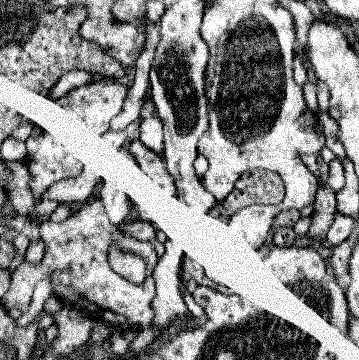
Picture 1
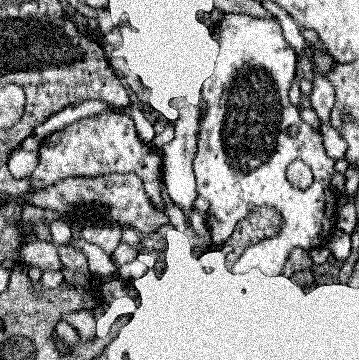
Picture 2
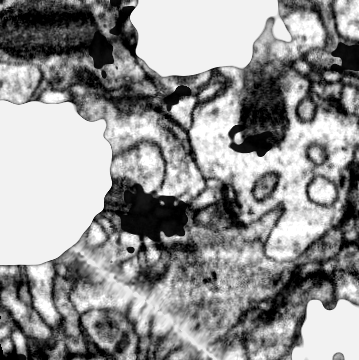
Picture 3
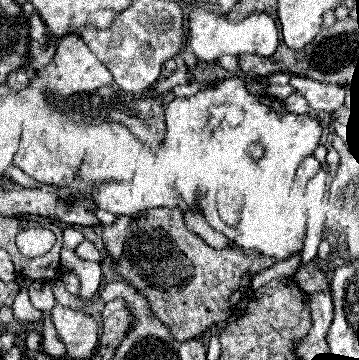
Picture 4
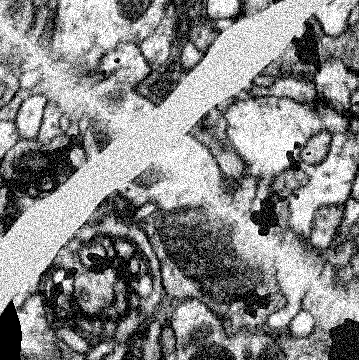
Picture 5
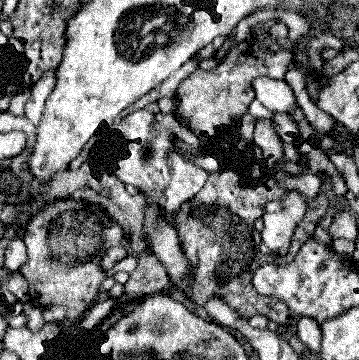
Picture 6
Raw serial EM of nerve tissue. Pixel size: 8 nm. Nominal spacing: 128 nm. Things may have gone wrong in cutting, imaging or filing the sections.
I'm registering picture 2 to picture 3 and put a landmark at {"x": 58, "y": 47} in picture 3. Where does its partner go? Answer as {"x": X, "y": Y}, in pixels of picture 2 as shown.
{"x": 41, "y": 63}

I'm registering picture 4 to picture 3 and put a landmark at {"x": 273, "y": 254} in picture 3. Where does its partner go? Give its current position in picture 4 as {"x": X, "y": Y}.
{"x": 238, "y": 262}

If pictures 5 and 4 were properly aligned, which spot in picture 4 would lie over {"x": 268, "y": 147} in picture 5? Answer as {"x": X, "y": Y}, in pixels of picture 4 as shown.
{"x": 216, "y": 148}

